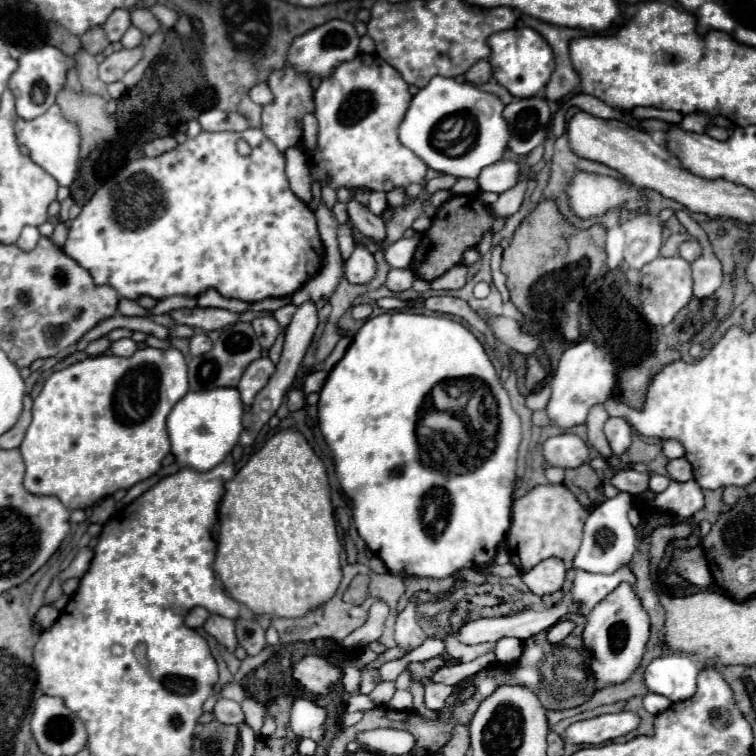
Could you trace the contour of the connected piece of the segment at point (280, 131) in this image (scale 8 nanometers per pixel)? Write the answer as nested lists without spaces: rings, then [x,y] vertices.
[[[292,67],[276,69],[268,77],[268,87],[274,95],[274,101],[264,105],[262,111],[262,131],[266,137],[280,149],[286,151],[288,147],[294,147],[302,139],[302,117],[306,113],[314,113],[314,91],[310,85],[310,79],[306,73],[298,73]]]

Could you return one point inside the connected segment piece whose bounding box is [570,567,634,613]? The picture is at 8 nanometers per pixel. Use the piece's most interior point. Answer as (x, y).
(589, 588)

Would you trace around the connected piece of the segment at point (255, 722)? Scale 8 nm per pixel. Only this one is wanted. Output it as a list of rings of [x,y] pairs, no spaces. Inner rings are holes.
[[[246,699],[246,701],[242,701],[242,709],[244,709],[244,715],[246,715],[246,723],[252,727],[252,731],[254,731],[256,735],[260,735],[266,707],[260,705],[260,703],[254,701],[254,699]]]

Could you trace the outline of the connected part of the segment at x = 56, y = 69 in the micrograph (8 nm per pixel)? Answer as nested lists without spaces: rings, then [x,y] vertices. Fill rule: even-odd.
[[[46,45],[44,49],[26,51],[18,59],[18,69],[10,77],[10,91],[14,93],[14,99],[16,99],[16,115],[20,119],[26,119],[26,121],[36,119],[38,115],[46,113],[54,105],[56,93],[66,83],[66,69],[68,69],[70,63],[72,61],[68,59],[68,55],[60,53],[58,49],[52,49],[50,45]]]

